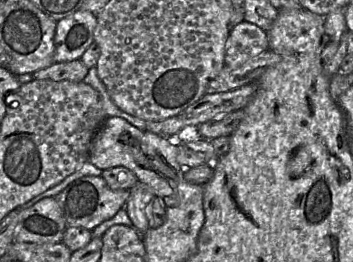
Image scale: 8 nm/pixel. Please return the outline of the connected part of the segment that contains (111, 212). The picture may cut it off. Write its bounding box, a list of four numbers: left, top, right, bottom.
[55,175,129,231]

